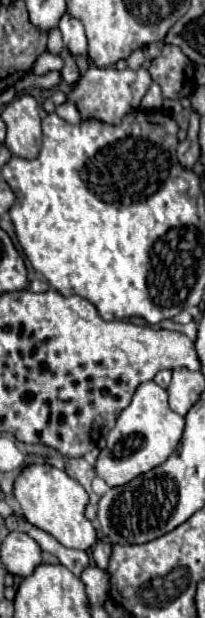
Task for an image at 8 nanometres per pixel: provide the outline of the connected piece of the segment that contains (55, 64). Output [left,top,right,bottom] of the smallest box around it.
[33,51,63,75]

